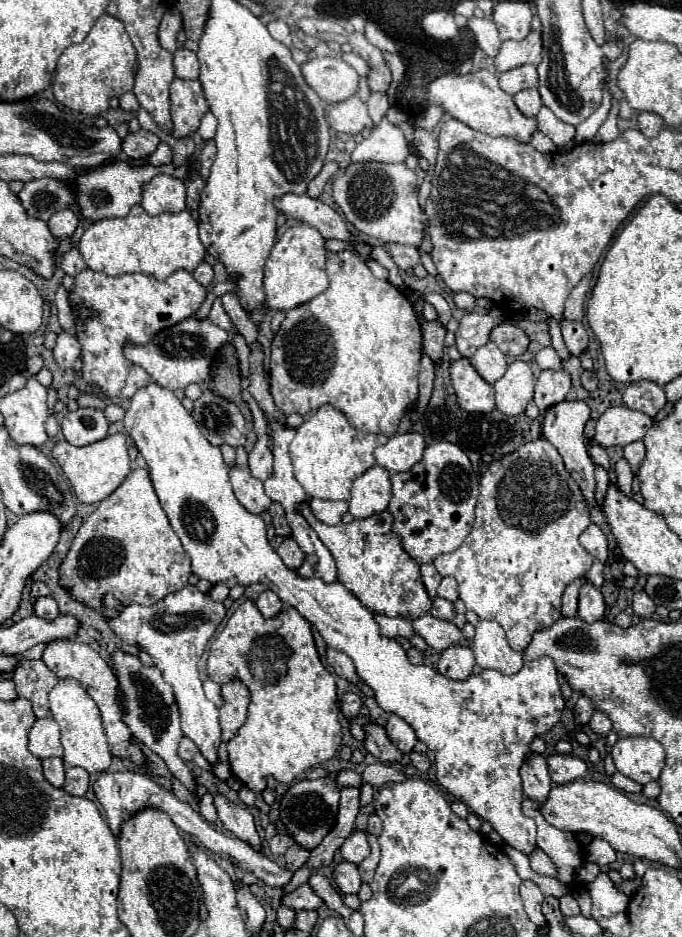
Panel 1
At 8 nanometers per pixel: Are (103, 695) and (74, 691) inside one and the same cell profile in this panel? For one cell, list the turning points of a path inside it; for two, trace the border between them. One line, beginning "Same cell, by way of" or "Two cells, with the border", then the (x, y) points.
Two cells, with the border (59, 679), (72, 677), (79, 680), (88, 691), (88, 694), (94, 699), (94, 702), (96, 702), (100, 709), (110, 752), (115, 759)

